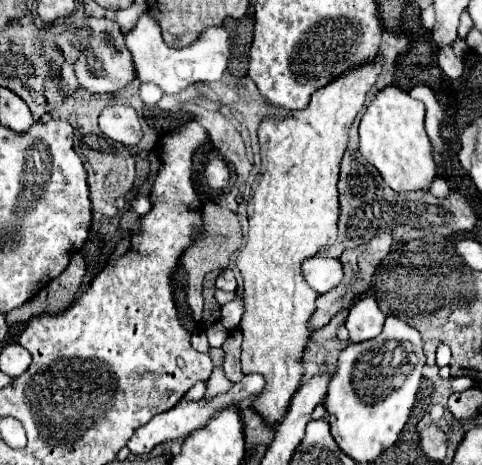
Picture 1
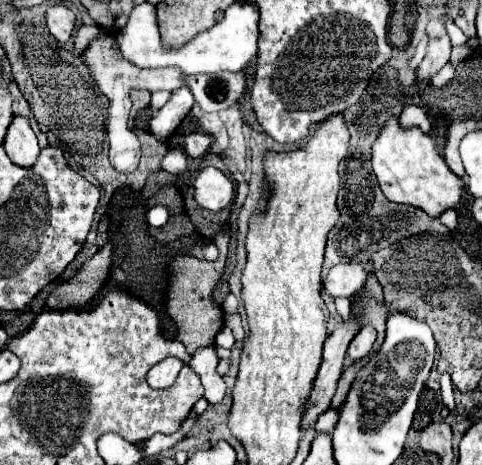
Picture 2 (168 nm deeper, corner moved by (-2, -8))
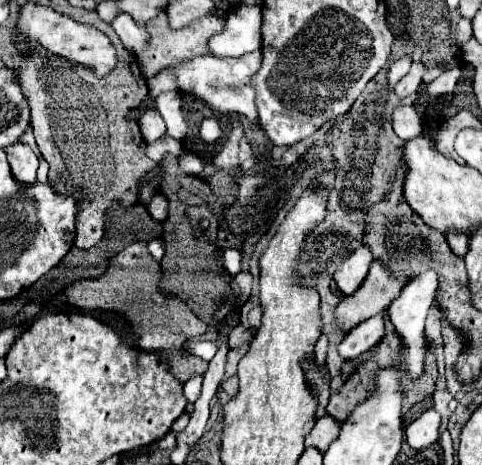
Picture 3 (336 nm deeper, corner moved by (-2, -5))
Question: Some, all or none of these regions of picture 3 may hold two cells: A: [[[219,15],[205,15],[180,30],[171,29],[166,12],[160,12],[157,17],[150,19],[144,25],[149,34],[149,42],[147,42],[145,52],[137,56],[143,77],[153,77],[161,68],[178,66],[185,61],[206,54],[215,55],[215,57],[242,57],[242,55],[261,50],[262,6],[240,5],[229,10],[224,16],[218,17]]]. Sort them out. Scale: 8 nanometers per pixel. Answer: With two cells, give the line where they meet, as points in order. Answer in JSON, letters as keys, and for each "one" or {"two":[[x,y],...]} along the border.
{"A":{"two":[[224,16],[223,28],[208,40],[209,53]]}}

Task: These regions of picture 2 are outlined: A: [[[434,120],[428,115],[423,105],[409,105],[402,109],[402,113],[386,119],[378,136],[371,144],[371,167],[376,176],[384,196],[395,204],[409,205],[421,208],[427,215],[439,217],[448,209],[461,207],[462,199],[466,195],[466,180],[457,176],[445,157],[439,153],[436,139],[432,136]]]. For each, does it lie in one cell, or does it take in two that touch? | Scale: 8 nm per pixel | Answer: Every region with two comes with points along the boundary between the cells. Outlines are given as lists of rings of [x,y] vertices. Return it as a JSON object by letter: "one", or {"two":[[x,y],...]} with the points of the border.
{"A":{"two":[[399,114],[400,120],[405,125],[416,124],[422,130],[431,134]]}}

